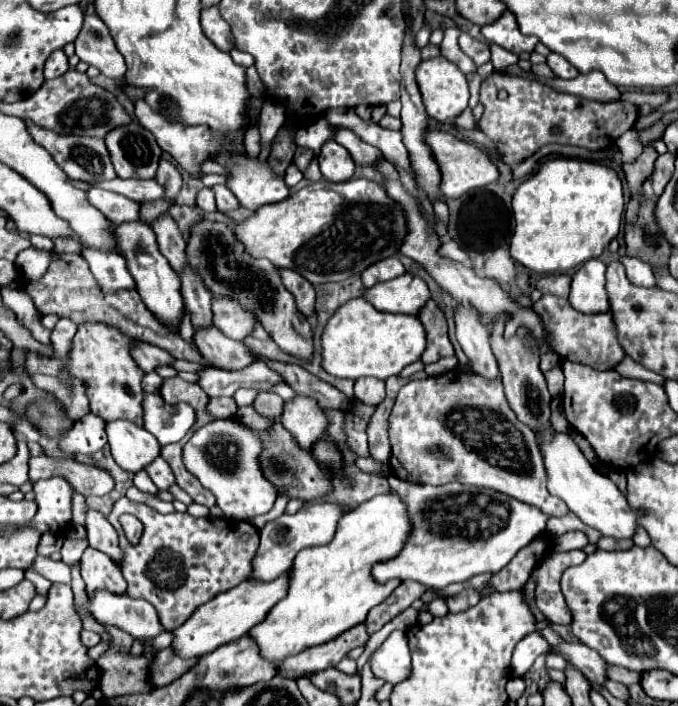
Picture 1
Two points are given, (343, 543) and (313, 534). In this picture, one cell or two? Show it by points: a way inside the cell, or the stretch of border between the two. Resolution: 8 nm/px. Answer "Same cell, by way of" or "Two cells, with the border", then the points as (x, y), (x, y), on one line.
Two cells, with the border (286, 574), (291, 568), (292, 560), (294, 560), (299, 551), (307, 547), (316, 547), (330, 543), (334, 539), (337, 523), (345, 513)

